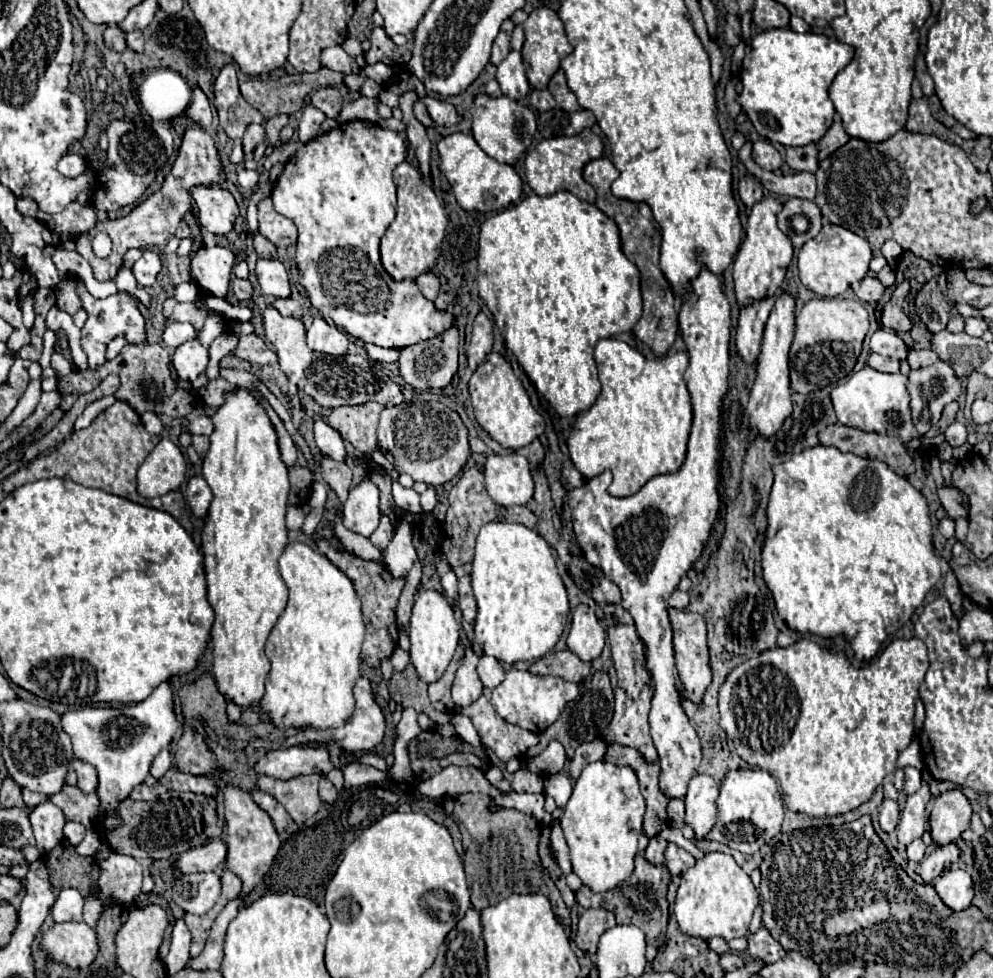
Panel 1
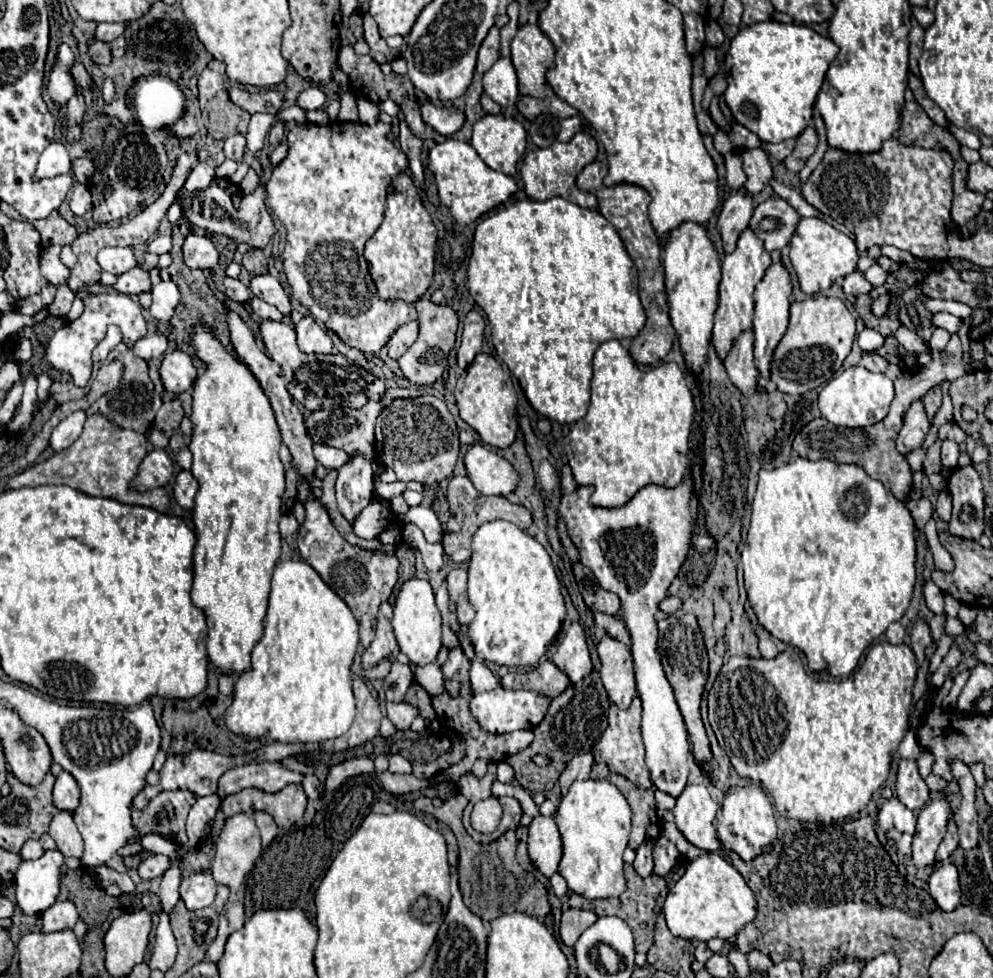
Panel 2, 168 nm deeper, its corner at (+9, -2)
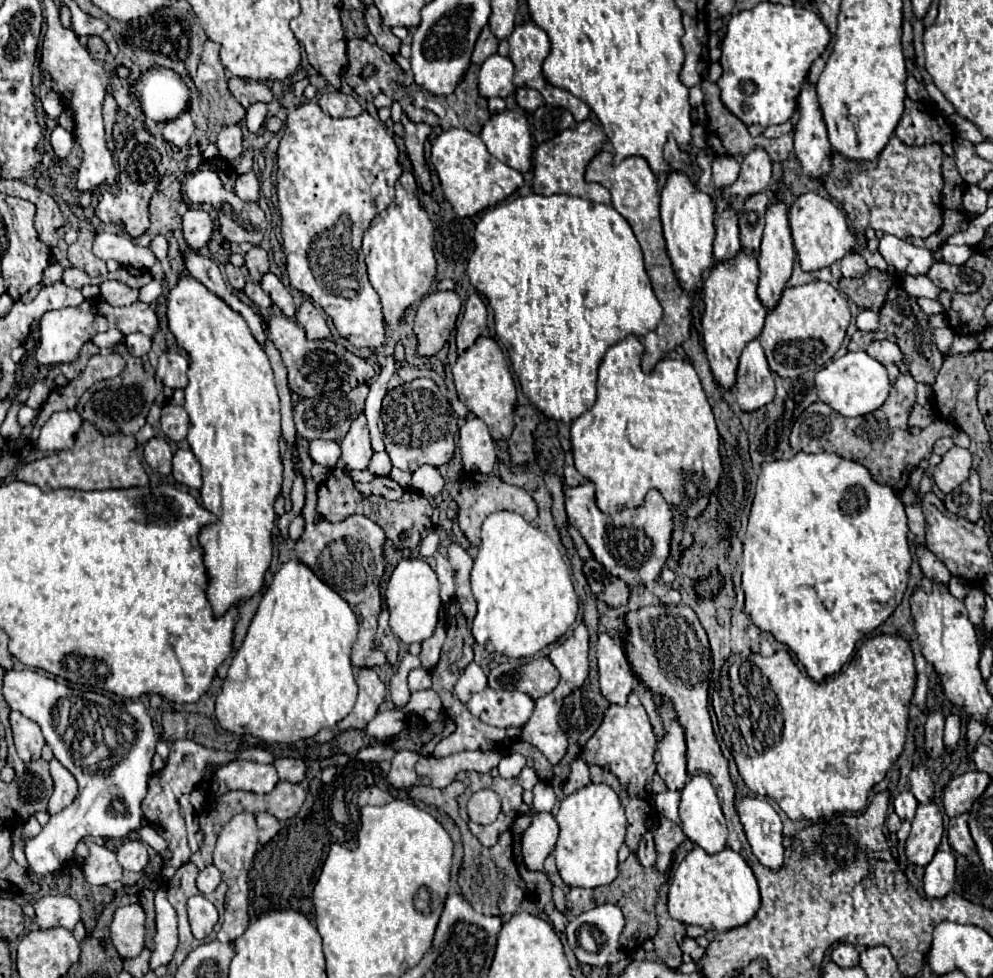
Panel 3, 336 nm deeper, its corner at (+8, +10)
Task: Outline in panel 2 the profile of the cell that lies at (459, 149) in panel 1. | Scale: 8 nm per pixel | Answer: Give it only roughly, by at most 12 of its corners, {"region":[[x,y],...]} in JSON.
{"region":[[469,142],[429,152],[441,202],[473,224],[507,202],[515,180],[491,170]]}

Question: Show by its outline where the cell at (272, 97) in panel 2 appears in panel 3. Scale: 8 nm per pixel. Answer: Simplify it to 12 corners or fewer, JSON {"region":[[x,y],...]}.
{"region":[[232,76],[228,86],[244,108],[274,98],[270,86]]}

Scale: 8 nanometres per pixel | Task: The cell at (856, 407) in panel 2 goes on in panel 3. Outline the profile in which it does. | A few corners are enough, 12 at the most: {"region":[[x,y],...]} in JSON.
{"region":[[848,352],[816,374],[818,398],[864,416],[886,402],[886,368]]}

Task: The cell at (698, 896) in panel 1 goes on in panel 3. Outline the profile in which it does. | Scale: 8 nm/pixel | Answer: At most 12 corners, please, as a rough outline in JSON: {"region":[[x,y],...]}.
{"region":[[694,848],[674,870],[668,912],[730,930],[760,908],[748,862]]}

